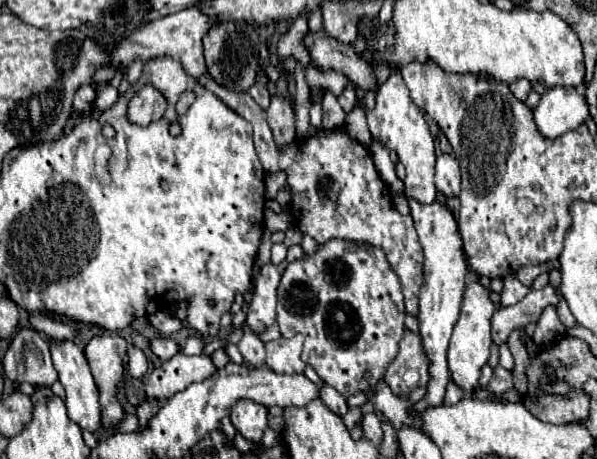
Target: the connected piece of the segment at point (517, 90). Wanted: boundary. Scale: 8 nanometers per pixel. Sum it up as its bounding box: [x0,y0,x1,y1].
[509,78,531,100]

